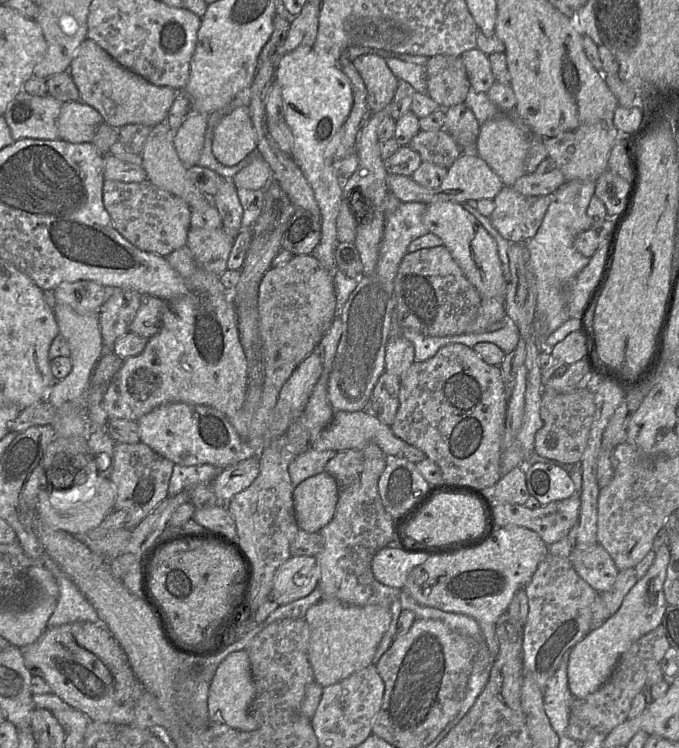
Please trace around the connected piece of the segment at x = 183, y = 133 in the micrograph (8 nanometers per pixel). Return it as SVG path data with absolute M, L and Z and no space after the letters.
M189 113L178 130L172 134L175 151L185 167L196 166L203 146L207 117Z

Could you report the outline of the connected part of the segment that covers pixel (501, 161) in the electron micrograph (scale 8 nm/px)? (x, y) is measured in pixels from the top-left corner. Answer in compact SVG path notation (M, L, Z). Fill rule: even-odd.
M511 114L485 121L480 125L476 153L499 176L504 186L512 187L526 174L525 160L530 147L530 134L511 119Z

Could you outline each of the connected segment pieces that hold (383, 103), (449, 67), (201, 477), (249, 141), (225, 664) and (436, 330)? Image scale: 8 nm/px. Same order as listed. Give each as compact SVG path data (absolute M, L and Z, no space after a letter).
M365 54L356 57L352 62L364 81L371 113L386 108L395 94L398 78L387 66L385 58L376 54Z
M435 55L424 65L427 94L442 108L463 103L470 89L460 56Z
M174 464L169 481L168 496L174 496L183 490L188 490L190 503L195 509L225 505L219 502L213 491L213 481L219 470L210 464L196 466Z
M236 105L223 113L214 128L212 140L212 153L218 162L234 166L256 150L249 107Z
M246 649L230 653L218 666L208 693L208 713L211 724L224 724L241 731L253 731L259 726L250 714L250 706L255 697L251 664Z
M444 245L407 253L394 279L394 295L400 326L433 337L465 334L482 300Z

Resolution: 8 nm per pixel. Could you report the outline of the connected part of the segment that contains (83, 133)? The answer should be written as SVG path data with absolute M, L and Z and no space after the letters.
M81 101L63 103L57 119L59 139L69 143L90 143L103 123L100 114Z

